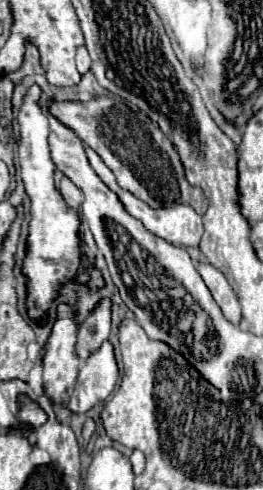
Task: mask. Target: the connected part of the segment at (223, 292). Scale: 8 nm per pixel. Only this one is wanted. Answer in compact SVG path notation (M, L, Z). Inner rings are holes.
M206 262L198 264L198 272L200 272L200 276L204 278L208 290L212 292L212 296L214 296L216 304L220 306L220 310L224 312L224 316L226 316L232 324L238 324L240 318L242 318L242 314L240 314L240 304L238 304L238 298L236 298L234 290L230 288L226 276L224 276L218 268L214 268L212 264L206 264Z

